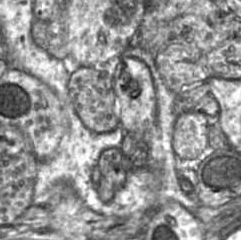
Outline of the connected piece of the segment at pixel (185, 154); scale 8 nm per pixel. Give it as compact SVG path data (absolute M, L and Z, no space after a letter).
M198 112L178 115L174 124L173 150L180 159L194 159L209 145L206 119Z

